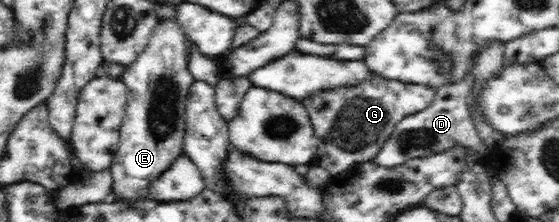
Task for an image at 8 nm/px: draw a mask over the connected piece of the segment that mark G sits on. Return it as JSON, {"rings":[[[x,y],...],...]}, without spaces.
{"rings":[[[374,74],[370,86],[364,82],[364,86],[326,89],[300,100],[307,107],[315,135],[319,138],[312,164],[325,168],[334,177],[353,165],[372,161],[402,118],[428,108],[434,100],[435,89],[429,86],[403,82],[390,86],[386,80]]]}

